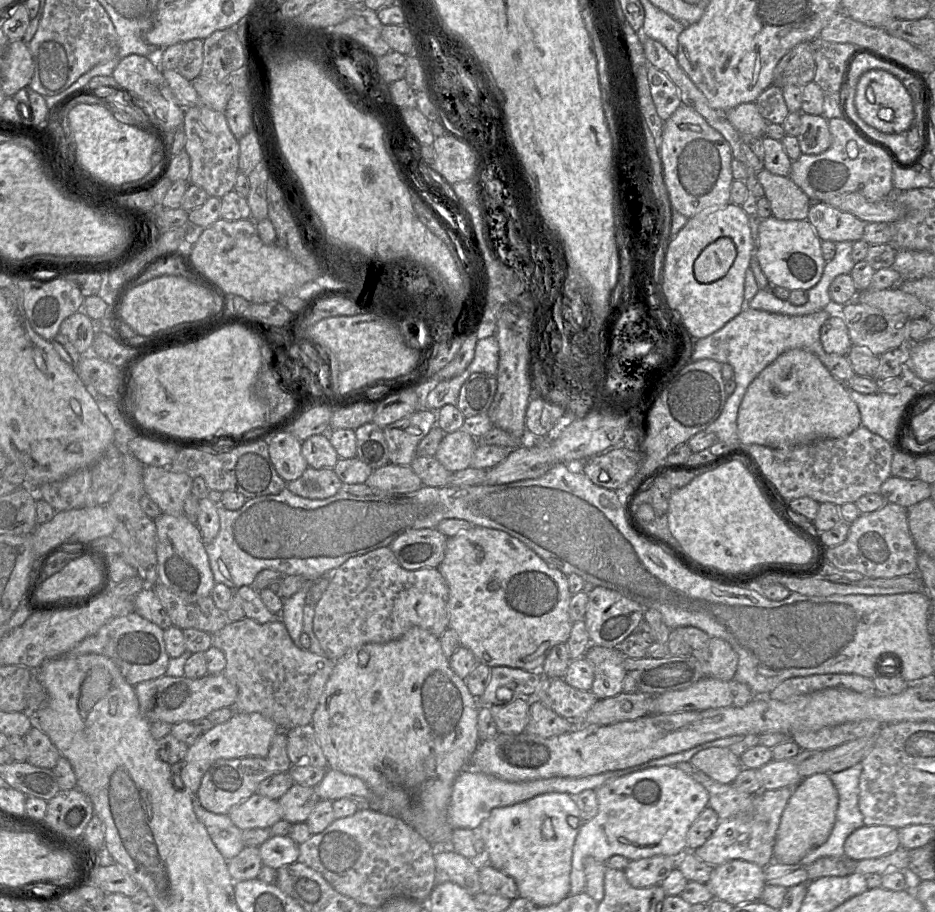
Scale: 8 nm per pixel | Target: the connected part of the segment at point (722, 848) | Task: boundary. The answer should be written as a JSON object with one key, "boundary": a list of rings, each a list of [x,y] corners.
{"boundary":[[[795,787],[761,790],[754,795],[751,816],[720,820],[710,838],[694,854],[715,867],[727,861],[740,859],[765,868],[773,861],[773,850],[781,817]]]}

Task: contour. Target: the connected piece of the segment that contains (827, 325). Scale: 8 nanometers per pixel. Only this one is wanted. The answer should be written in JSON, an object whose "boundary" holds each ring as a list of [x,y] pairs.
{"boundary":[[[833,309],[820,329],[820,341],[827,354],[847,356],[852,343],[843,317]]]}

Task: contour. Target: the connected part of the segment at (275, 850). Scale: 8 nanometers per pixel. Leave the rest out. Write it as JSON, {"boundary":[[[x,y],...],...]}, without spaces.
{"boundary":[[[271,836],[260,847],[262,864],[275,870],[293,864],[299,858],[299,845],[289,836]]]}

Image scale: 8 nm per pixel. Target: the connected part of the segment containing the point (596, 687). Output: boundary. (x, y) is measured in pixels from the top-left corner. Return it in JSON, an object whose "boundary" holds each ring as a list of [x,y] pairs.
{"boundary":[[[591,645],[584,658],[592,665],[594,680],[591,692],[598,700],[614,697],[622,692],[626,671],[623,661],[626,656],[617,648]]]}

